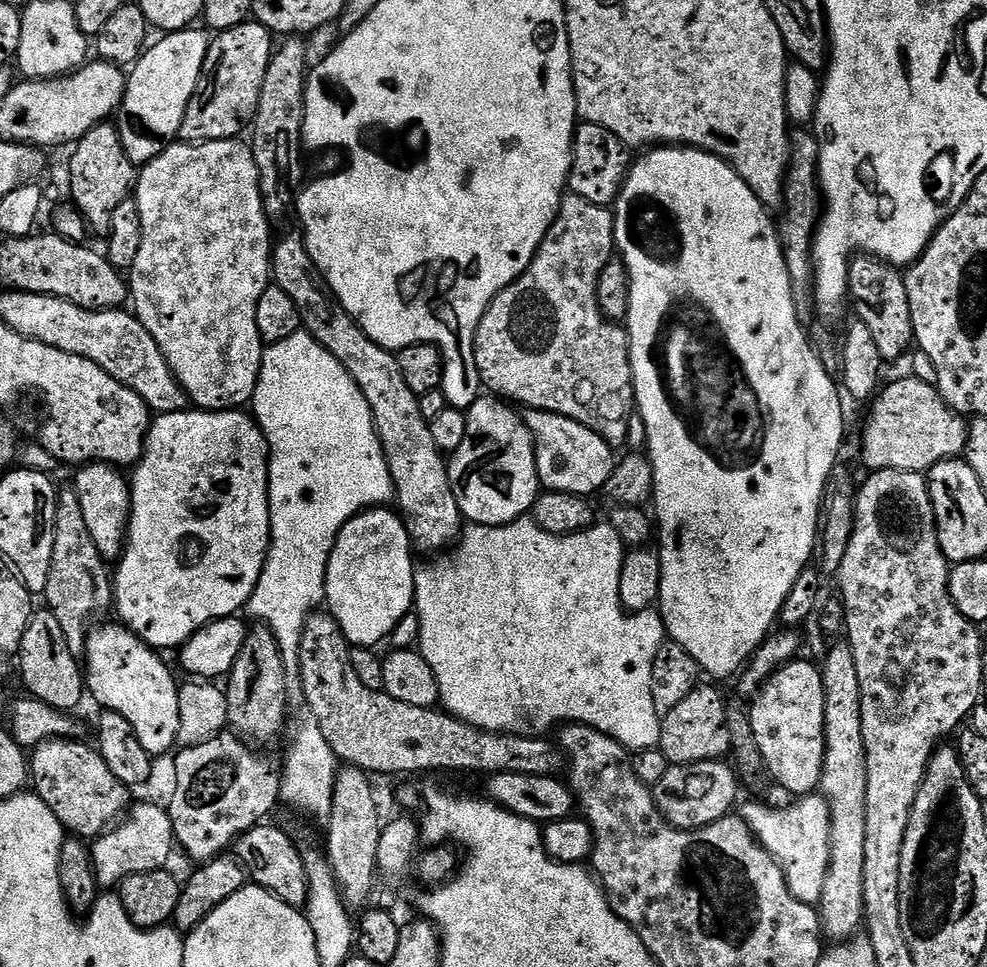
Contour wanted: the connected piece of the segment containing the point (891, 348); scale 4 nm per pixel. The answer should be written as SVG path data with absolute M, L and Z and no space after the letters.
M857 254L848 266L848 295L856 303L855 315L874 333L874 342L886 362L900 360L909 355L914 344L910 298L906 294L904 272L899 267L885 264L875 256Z

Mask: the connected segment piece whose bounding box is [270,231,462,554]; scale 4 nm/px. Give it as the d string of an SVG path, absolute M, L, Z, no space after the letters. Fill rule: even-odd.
M299 231L288 232L281 240L279 237L275 241L270 276L275 287L286 290L286 294L294 298L303 331L310 333L326 351L334 354L334 358L342 362L350 378L354 378L362 390L372 411L376 433L392 475L394 500L397 505L400 503L398 512L408 528L413 545L419 551L421 548L431 554L451 549L462 531L462 517L450 486L448 460L445 453L434 446L430 421L422 418L420 397L410 390L410 386L406 386L395 355L369 338L357 326L356 320L350 318L348 311L332 297L330 286L318 266L314 266L314 258L310 258Z

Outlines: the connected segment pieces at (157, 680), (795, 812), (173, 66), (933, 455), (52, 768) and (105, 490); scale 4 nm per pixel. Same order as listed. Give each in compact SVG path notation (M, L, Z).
M119 622L93 627L88 633L86 649L86 692L101 705L101 709L122 714L130 726L134 726L134 734L138 734L138 742L146 746L152 757L160 758L168 751L171 753L177 747L178 738L178 680L172 677L168 664L161 653L152 648L145 640L139 640L131 630Z
M809 794L792 803L796 804L789 808L776 808L773 812L758 813L756 824L754 820L754 832L766 851L780 864L790 886L790 894L794 894L798 902L816 906L822 898L822 886L826 882L832 853L832 815L827 799L820 794Z
M187 28L163 35L136 61L128 76L124 101L116 118L127 157L138 166L148 164L179 135L186 106L196 93L210 43L199 28Z
M911 374L905 376L905 380L896 380L893 384L885 383L883 387L881 387L875 399L871 401L870 407L872 407L872 413L869 414L868 421L864 424L864 437L860 440L860 456L864 459L865 466L872 472L881 472L882 470L906 470L907 472L918 472L924 474L938 462L959 457L961 453L963 453L966 442L968 441L969 421L965 419L961 413L955 412L953 408L951 408L945 400L940 397L940 392L936 388L935 384L922 382L919 378Z
M79 739L47 740L30 752L30 784L37 796L50 806L54 818L63 826L65 833L76 838L95 838L109 831L129 811L130 790L110 771L110 766L101 758L99 751L91 743L80 744Z
M86 464L74 481L78 494L78 502L82 505L82 515L90 530L90 539L98 546L98 554L102 554L105 562L119 561L124 553L124 545L128 539L128 519L132 513L132 490L130 480L124 476L114 464Z

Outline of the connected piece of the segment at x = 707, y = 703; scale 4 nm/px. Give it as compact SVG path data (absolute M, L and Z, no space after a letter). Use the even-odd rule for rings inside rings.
M707 682L697 686L675 710L662 717L658 747L672 766L727 757L732 748L727 734L727 707L723 696Z

